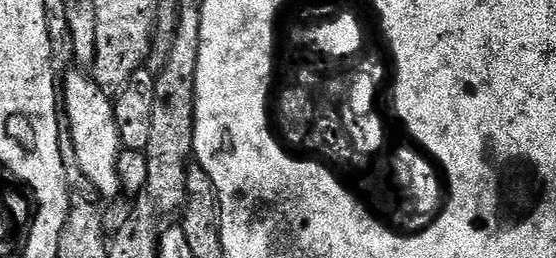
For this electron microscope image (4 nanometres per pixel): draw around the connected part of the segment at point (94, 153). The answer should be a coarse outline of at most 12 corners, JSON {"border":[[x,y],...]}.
{"border":[[80,69],[62,82],[78,166],[101,198],[122,193],[113,98]]}

